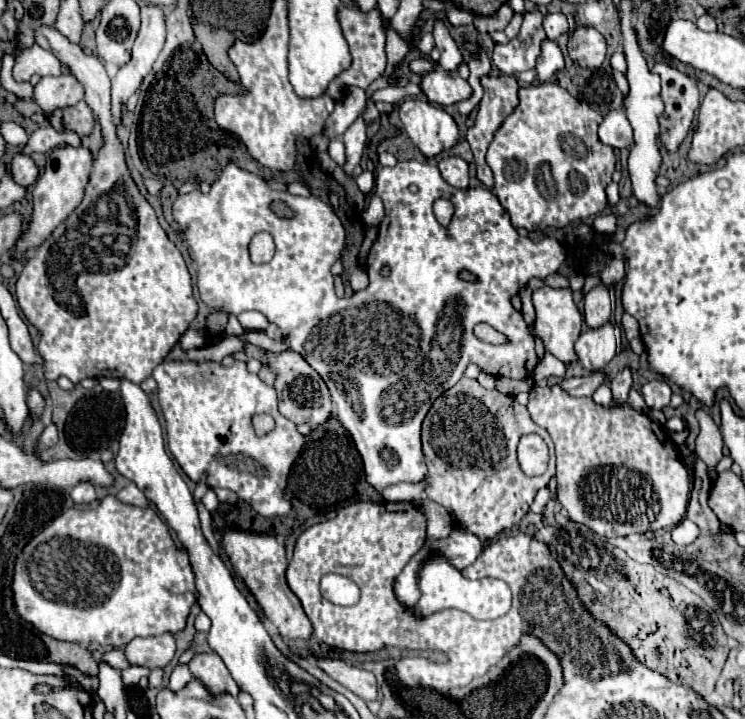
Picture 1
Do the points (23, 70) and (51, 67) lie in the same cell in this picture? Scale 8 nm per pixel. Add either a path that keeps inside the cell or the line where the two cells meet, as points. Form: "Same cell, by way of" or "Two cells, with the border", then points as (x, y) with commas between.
Same cell, by way of (38, 64)

